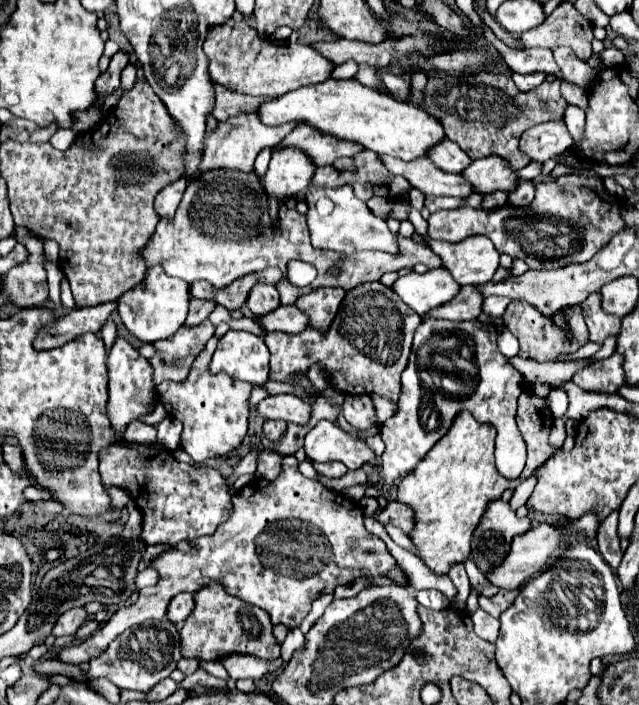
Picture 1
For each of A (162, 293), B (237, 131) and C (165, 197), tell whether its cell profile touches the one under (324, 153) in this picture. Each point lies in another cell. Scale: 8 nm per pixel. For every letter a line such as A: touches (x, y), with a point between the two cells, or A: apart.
A: apart
B: touches (284, 137)
C: apart

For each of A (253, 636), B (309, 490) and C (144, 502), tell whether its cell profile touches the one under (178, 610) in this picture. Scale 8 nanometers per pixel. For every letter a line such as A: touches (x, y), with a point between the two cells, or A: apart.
A: touches (191, 612)
B: touches (176, 595)
C: apart

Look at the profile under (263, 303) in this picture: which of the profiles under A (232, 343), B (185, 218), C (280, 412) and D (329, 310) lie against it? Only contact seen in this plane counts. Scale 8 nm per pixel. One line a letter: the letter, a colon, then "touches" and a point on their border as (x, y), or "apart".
A: apart
B: touches (278, 294)
C: apart
D: apart

